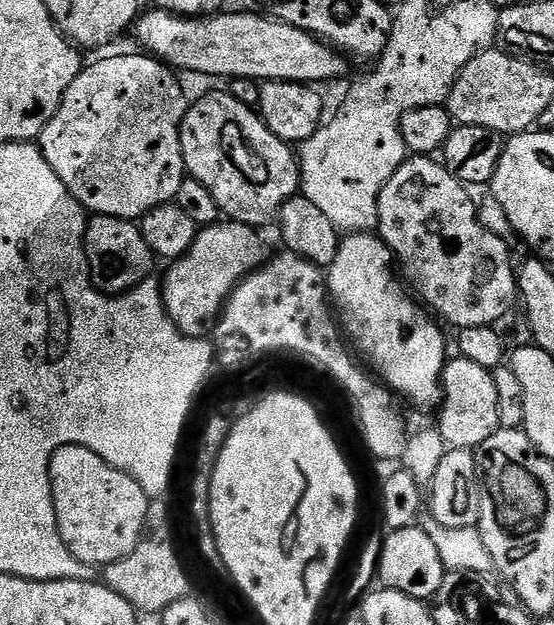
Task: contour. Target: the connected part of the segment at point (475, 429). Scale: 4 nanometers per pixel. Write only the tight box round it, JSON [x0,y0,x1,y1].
[436,357,500,451]

